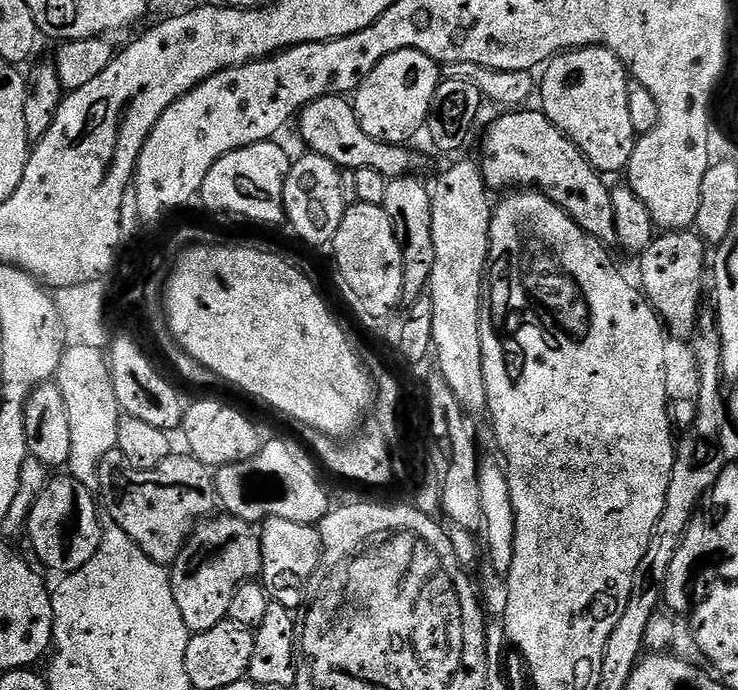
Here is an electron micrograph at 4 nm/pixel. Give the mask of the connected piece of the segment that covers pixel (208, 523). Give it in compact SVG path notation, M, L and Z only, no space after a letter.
M227 514L205 519L170 565L174 602L178 602L178 610L182 610L189 633L205 632L225 623L236 591L261 572L260 538L253 525Z

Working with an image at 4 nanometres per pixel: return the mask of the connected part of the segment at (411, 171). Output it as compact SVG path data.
M323 96L314 102L310 102L305 108L300 109L298 113L298 124L300 120L300 136L309 144L311 151L317 156L326 158L334 162L341 170L378 170L378 174L388 177L389 180L397 180L403 176L416 176L424 168L424 156L420 152L411 152L408 146L397 146L388 144L384 140L375 140L370 138L362 130L362 126L356 117L356 109L351 103L347 104L344 96Z

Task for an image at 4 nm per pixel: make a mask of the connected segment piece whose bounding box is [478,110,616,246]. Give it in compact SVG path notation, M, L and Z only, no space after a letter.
M526 110L505 111L483 133L485 134L484 157L479 157L478 163L484 174L484 183L492 190L496 188L512 190L519 186L524 190L543 192L558 207L566 210L566 214L570 214L570 218L574 218L574 222L578 222L578 226L582 226L586 234L598 238L605 246L615 245L616 227L614 226L612 188L604 185L605 177L597 172L595 166L580 153L578 146L574 146L574 142L566 138L566 134L562 134L562 130L558 130L558 126L550 122L550 118L544 116L543 111L524 111Z

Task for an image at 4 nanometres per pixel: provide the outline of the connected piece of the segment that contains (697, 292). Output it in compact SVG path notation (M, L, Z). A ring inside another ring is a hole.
M661 231L650 242L648 249L639 257L639 287L656 309L665 329L680 340L693 339L701 319L700 303L706 300L706 244L695 231Z

